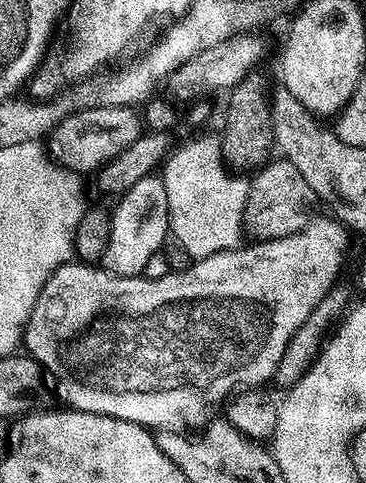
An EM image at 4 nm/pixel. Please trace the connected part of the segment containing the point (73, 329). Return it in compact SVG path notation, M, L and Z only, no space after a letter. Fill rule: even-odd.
M328 214L323 215L309 219L306 227L286 238L248 242L239 248L201 256L181 272L168 271L162 278L154 278L153 280L143 275L111 276L109 272L104 271L103 267L83 262L63 264L54 270L54 274L48 279L46 286L42 286L42 290L38 294L38 302L34 302L34 310L30 314L28 325L24 328L23 347L26 349L27 355L37 360L41 369L51 379L52 376L56 379L56 390L61 398L68 403L65 405L69 409L77 412L93 412L99 416L122 418L135 424L142 424L149 430L203 429L206 424L204 415L208 412L208 404L218 403L224 395L227 397L229 393L241 386L264 386L267 380L269 383L275 377L276 363L282 358L284 348L298 330L298 326L302 326L302 322L306 322L306 318L310 318L310 310L314 310L314 306L318 306L318 302L322 302L322 298L326 298L330 288L334 287L341 279L340 271L343 270L344 259L348 256L350 232L339 220ZM152 368L168 368L168 376L148 376L151 374Z

